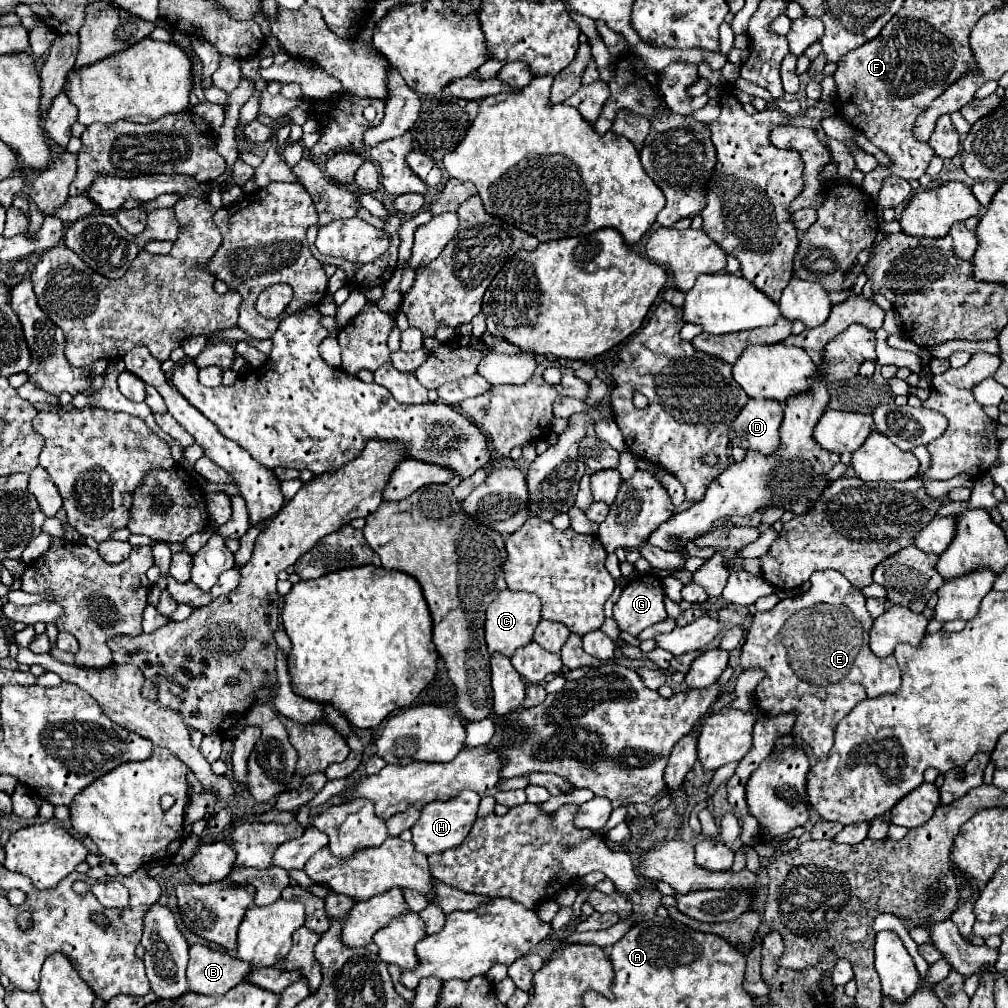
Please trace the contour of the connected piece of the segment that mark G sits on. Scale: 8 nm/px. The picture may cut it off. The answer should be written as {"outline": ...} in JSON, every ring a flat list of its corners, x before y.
{"outline":[[643,574,633,578,615,602,613,618,617,626,631,636,639,636,647,626,665,620,667,612,663,606,663,586,657,576]]}

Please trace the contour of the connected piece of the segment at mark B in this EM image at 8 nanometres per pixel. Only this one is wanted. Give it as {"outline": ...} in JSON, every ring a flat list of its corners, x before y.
{"outline":[[203,944,191,946,187,980,191,992,221,996,243,982,251,972,251,964]]}

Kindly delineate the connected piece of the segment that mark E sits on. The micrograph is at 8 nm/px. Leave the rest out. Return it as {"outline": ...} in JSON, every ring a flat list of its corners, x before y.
{"outline":[[819,570,811,576,811,588,795,598,781,600,769,612,757,612,753,624,747,632,747,640,741,652,741,666,765,668,767,676,755,690,755,704,767,716,777,716,781,712,795,712,797,722,793,726,793,736,807,742,817,760,825,760,831,746,835,726,845,718,853,706,867,698,877,698,887,692,897,692,901,686,901,670,895,656,877,658,869,648,869,630,873,618,865,608,865,596,859,588,851,586,847,578,835,570]]}

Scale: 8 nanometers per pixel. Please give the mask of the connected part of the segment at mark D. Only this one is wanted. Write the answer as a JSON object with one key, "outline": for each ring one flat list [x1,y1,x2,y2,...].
{"outline":[[749,398,745,408,731,424,729,442,745,452,755,450,759,454,773,454,779,446,779,428,783,422,783,406,775,400]]}

